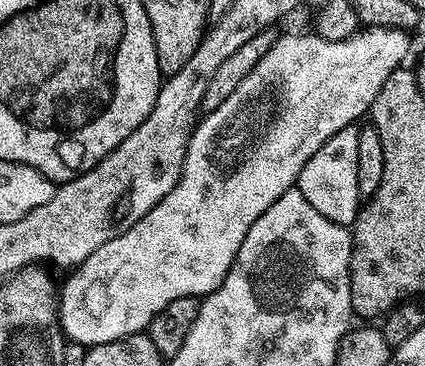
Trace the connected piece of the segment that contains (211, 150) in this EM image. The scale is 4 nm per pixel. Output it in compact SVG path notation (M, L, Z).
M391 27L360 29L345 41L325 41L320 35L314 33L281 35L276 38L269 53L259 59L257 65L245 77L245 81L241 81L237 85L237 89L233 93L229 93L229 97L225 97L225 101L221 101L221 105L217 105L217 109L206 112L196 122L177 185L173 185L173 189L169 189L169 193L165 193L165 197L161 197L161 201L157 201L157 205L153 205L153 209L149 209L149 213L145 213L145 217L141 217L141 221L137 221L137 225L133 225L133 229L125 229L125 233L121 233L121 237L113 237L113 241L105 241L105 245L101 245L101 249L89 253L89 257L85 257L85 261L68 274L71 276L64 281L63 291L61 287L57 295L57 320L63 335L70 342L79 343L85 349L129 338L131 335L146 332L153 319L171 301L175 301L177 298L202 297L209 294L210 291L216 291L223 278L229 273L229 269L237 257L237 249L241 249L241 241L245 241L245 233L249 233L253 221L257 221L257 217L261 217L261 213L265 213L265 209L269 209L269 205L273 205L273 201L277 201L277 197L281 197L281 193L292 190L298 184L301 169L305 169L305 161L309 161L309 157L313 157L313 153L317 153L317 149L321 149L321 145L325 145L325 141L329 141L329 137L333 137L333 133L341 133L341 129L358 124L360 122L358 119L362 115L364 118L370 112L373 101L377 101L377 93L381 93L381 85L385 85L389 73L404 66L403 58L407 55L407 38L408 36L404 32L394 31Z

